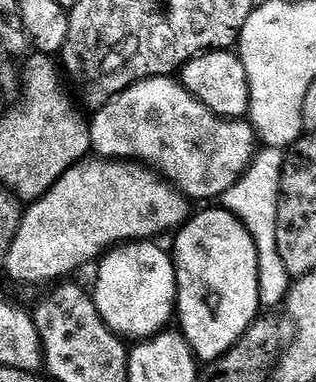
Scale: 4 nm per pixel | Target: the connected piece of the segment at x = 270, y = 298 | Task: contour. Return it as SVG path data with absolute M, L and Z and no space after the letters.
M262 147L252 158L246 173L221 196L222 207L242 223L255 241L255 255L259 261L259 305L263 308L282 307L293 281L291 273L281 261L281 254L277 252L277 208L280 176L285 162L286 155L282 149Z

